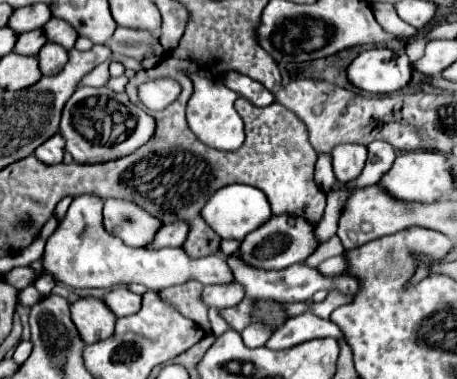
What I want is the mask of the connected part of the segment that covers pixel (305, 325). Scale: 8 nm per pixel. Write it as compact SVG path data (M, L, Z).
M311 311L301 313L297 317L287 319L267 341L267 347L271 349L289 349L295 347L297 343L309 341L309 339L319 339L319 337L343 337L339 327L331 323L329 319L321 319L313 315Z

